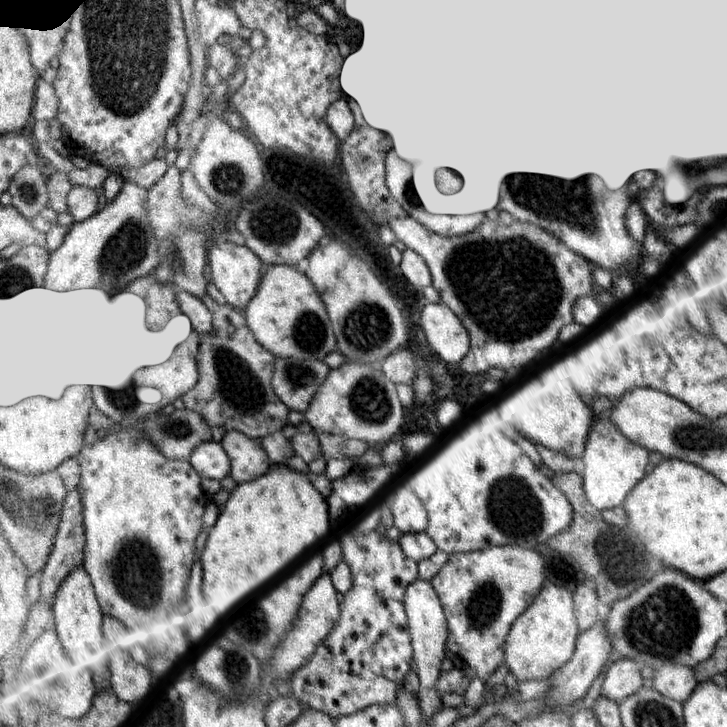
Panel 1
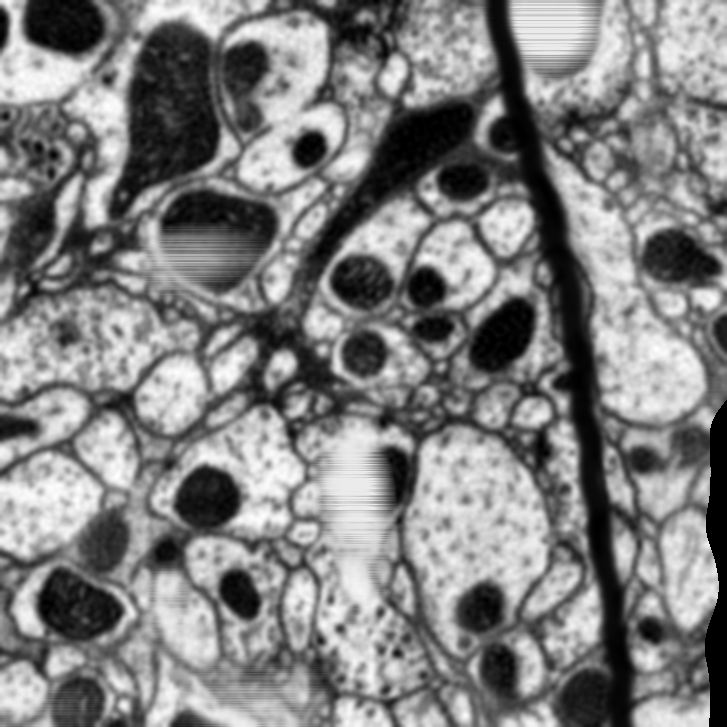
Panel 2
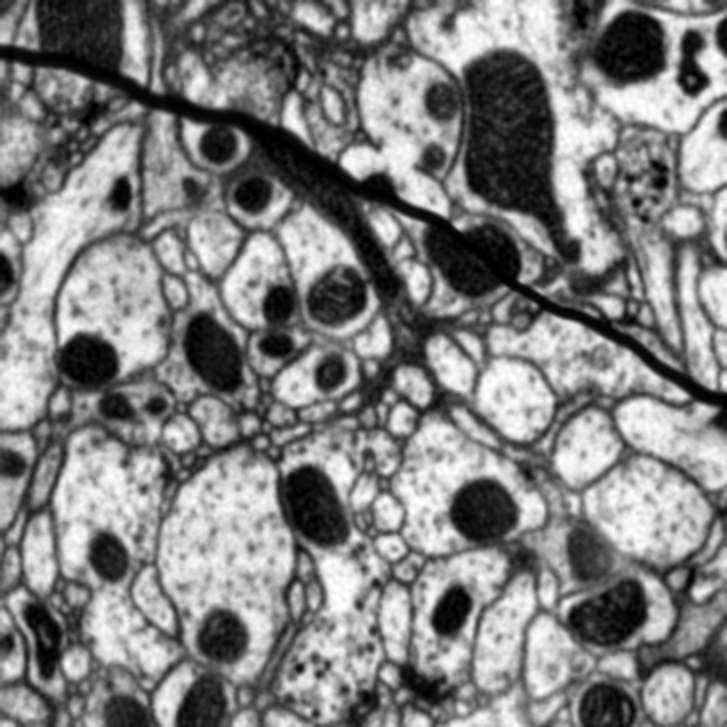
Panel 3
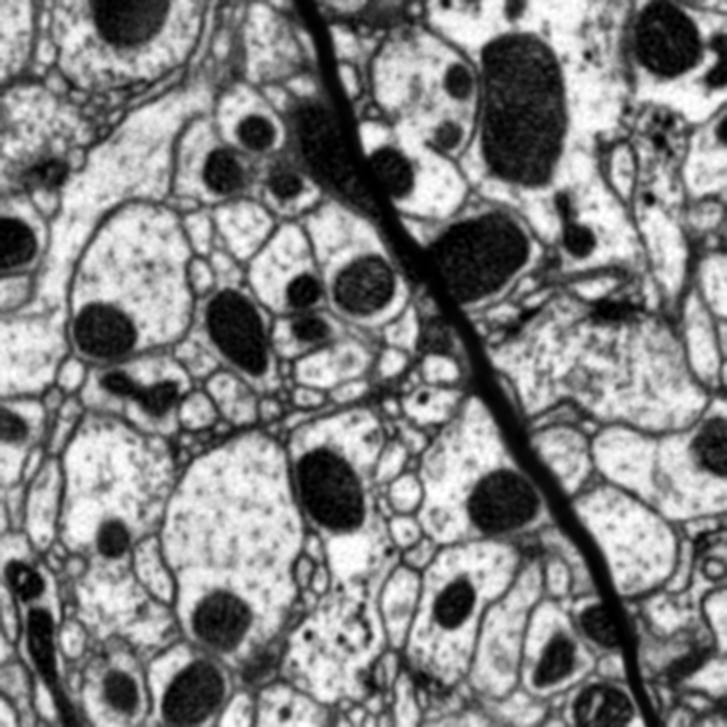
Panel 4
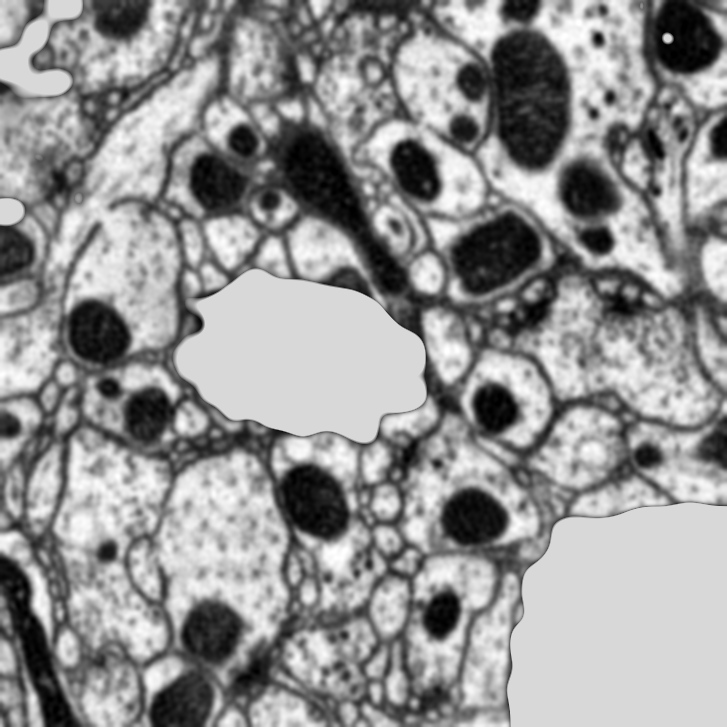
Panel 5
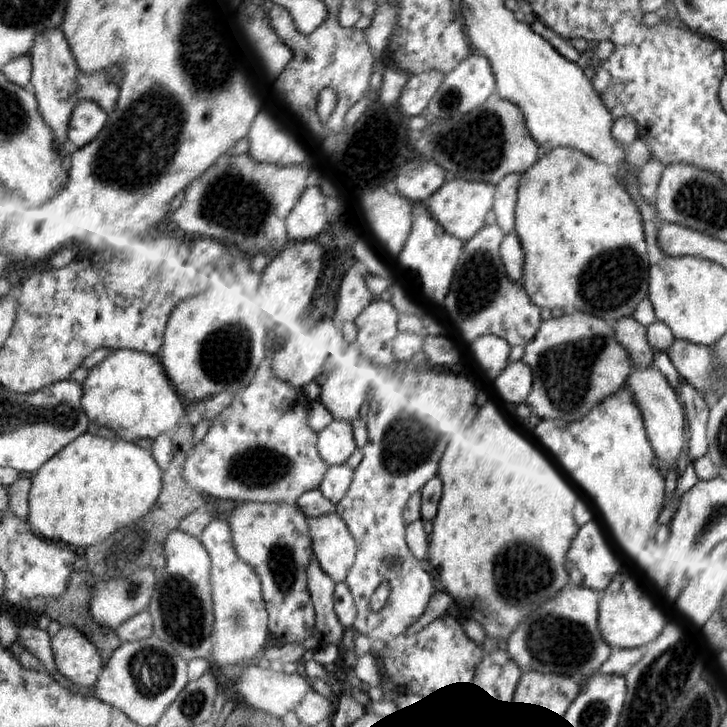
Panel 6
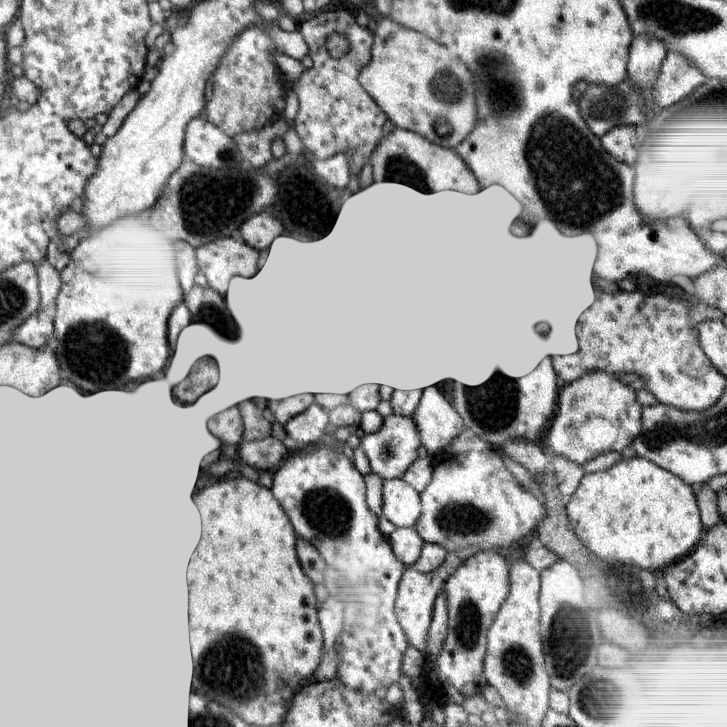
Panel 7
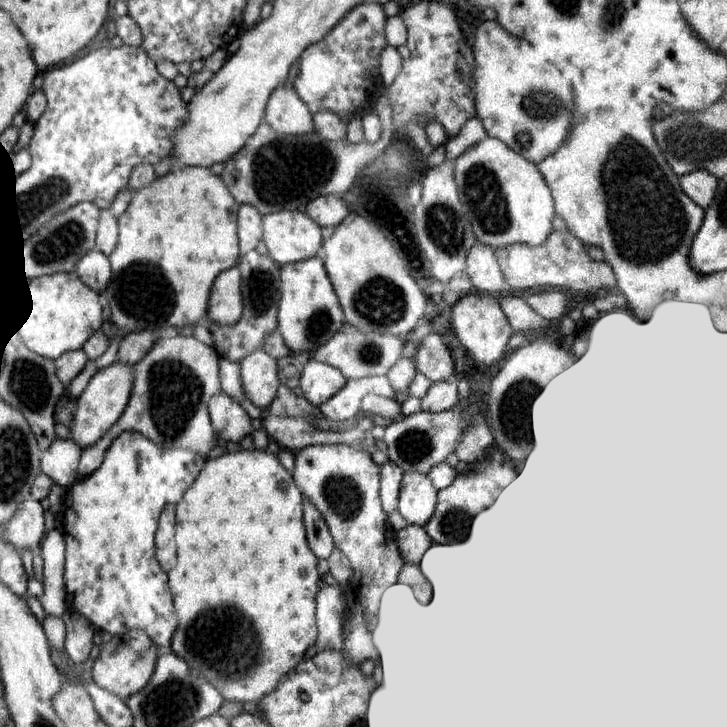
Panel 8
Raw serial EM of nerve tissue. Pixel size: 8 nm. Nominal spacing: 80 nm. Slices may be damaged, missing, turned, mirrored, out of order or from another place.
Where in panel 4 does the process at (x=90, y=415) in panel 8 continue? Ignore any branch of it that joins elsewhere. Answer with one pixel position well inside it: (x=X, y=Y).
(x=44, y=501)

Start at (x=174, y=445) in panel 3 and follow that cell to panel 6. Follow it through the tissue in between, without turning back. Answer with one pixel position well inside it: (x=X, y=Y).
(x=513, y=384)

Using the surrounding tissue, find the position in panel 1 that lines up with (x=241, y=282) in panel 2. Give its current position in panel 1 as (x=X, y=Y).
(x=487, y=333)

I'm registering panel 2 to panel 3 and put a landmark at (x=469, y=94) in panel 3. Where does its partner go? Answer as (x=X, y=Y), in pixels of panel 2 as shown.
(x=214, y=60)

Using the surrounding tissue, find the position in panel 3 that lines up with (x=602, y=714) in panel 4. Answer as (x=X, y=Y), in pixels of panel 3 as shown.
(x=603, y=715)

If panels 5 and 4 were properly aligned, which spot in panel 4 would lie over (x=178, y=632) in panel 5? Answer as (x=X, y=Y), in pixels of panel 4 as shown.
(x=185, y=629)

